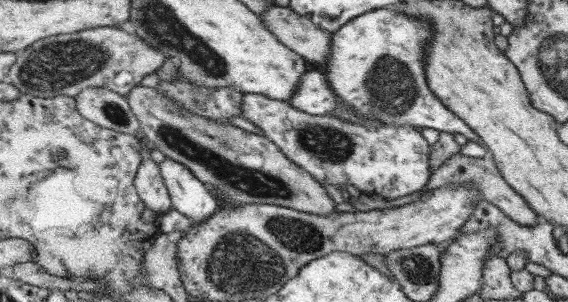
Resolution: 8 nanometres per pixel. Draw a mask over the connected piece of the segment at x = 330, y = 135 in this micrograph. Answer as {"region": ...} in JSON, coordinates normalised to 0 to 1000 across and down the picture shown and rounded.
{"region":[[[430,308],[431,341],[426,348],[430,391],[465,437],[465,450],[479,464],[496,503],[518,540],[549,576],[563,606],[618,609],[639,639],[667,642],[676,659],[694,662],[746,626],[757,606],[757,477],[743,450],[741,430],[715,417],[683,414],[671,401],[632,397],[629,411],[597,397],[577,381],[555,384],[507,334],[484,331],[481,321],[447,308]]]}

